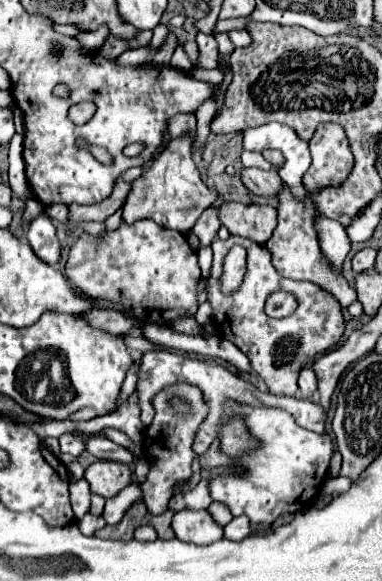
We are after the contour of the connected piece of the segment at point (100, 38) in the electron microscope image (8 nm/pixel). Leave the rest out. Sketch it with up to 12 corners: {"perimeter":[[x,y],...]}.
{"perimeter":[[106,25],[94,32],[80,32],[76,39],[83,48],[99,50],[107,38]]}

